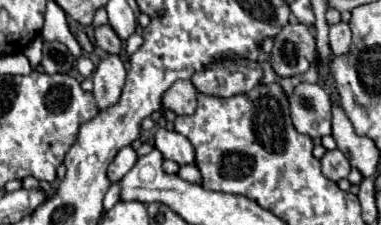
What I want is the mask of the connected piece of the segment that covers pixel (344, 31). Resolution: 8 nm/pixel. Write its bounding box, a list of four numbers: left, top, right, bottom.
[330,22,352,56]

